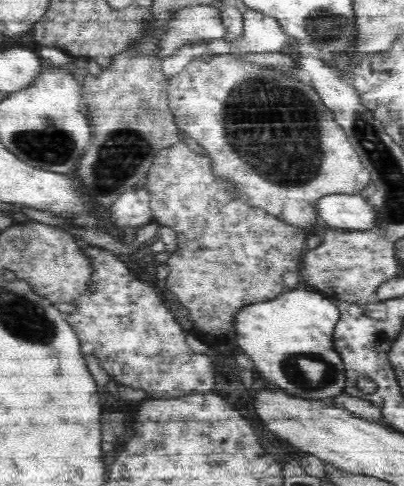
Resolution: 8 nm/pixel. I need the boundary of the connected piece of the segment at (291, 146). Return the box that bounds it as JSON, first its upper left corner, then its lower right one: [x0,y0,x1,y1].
[168,53,372,231]

